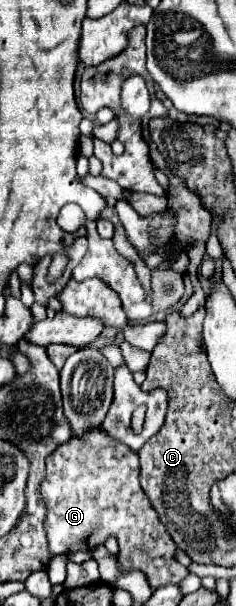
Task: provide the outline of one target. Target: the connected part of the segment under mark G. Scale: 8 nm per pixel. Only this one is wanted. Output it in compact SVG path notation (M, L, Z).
M101 426L89 430L85 438L71 438L49 454L41 496L47 506L45 532L53 556L93 550L113 536L119 542L119 570L143 572L153 590L165 584L179 584L189 574L173 558L175 542L139 486L137 454L129 446L109 438Z

